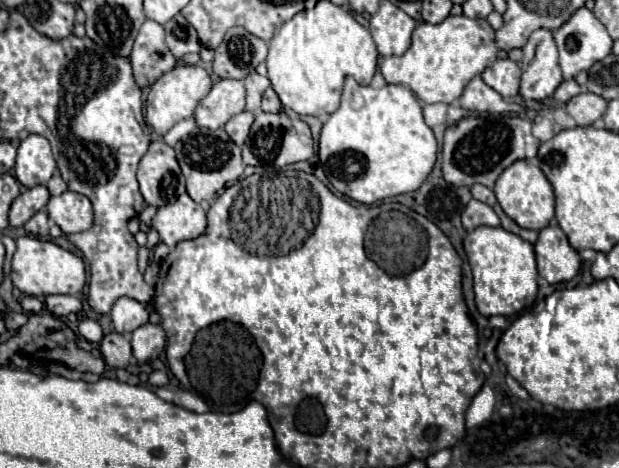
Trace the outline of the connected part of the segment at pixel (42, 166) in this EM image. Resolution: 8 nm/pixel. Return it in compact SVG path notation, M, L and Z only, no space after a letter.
M28 135L18 145L16 155L16 179L24 187L46 185L56 169L56 161L50 151L50 143L42 135Z

